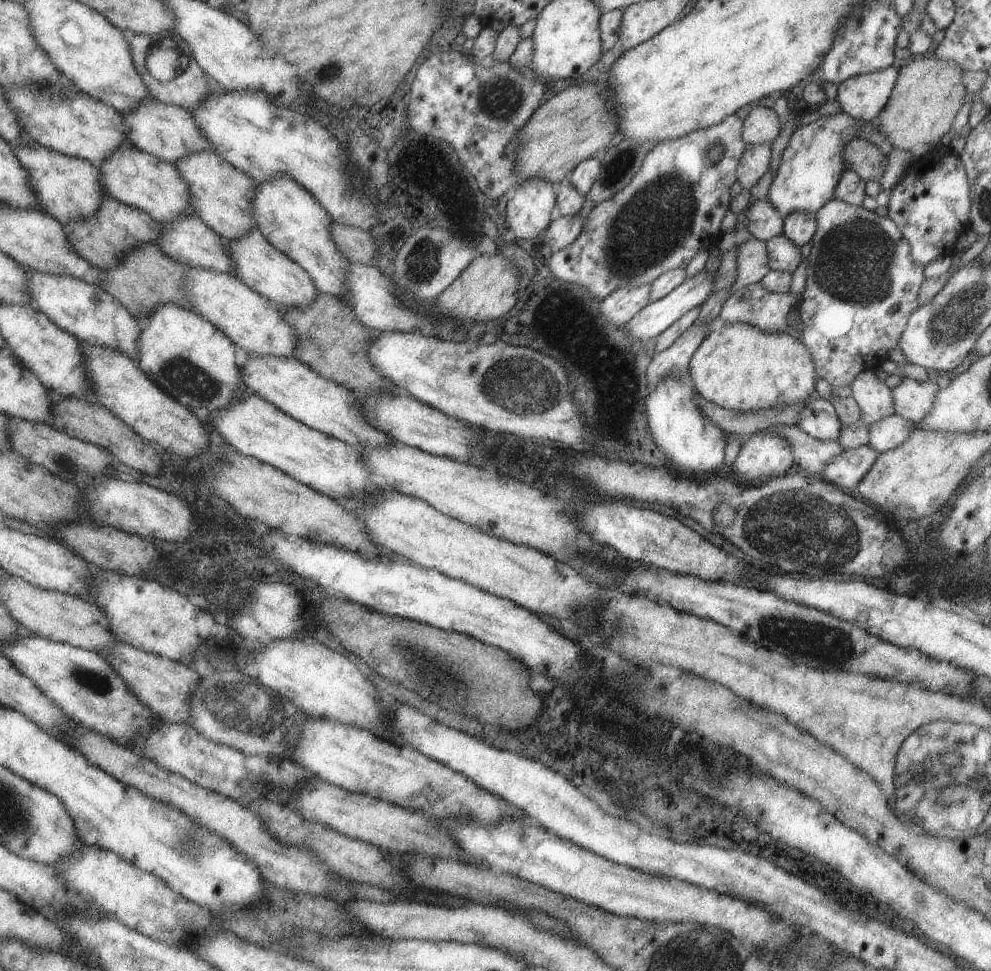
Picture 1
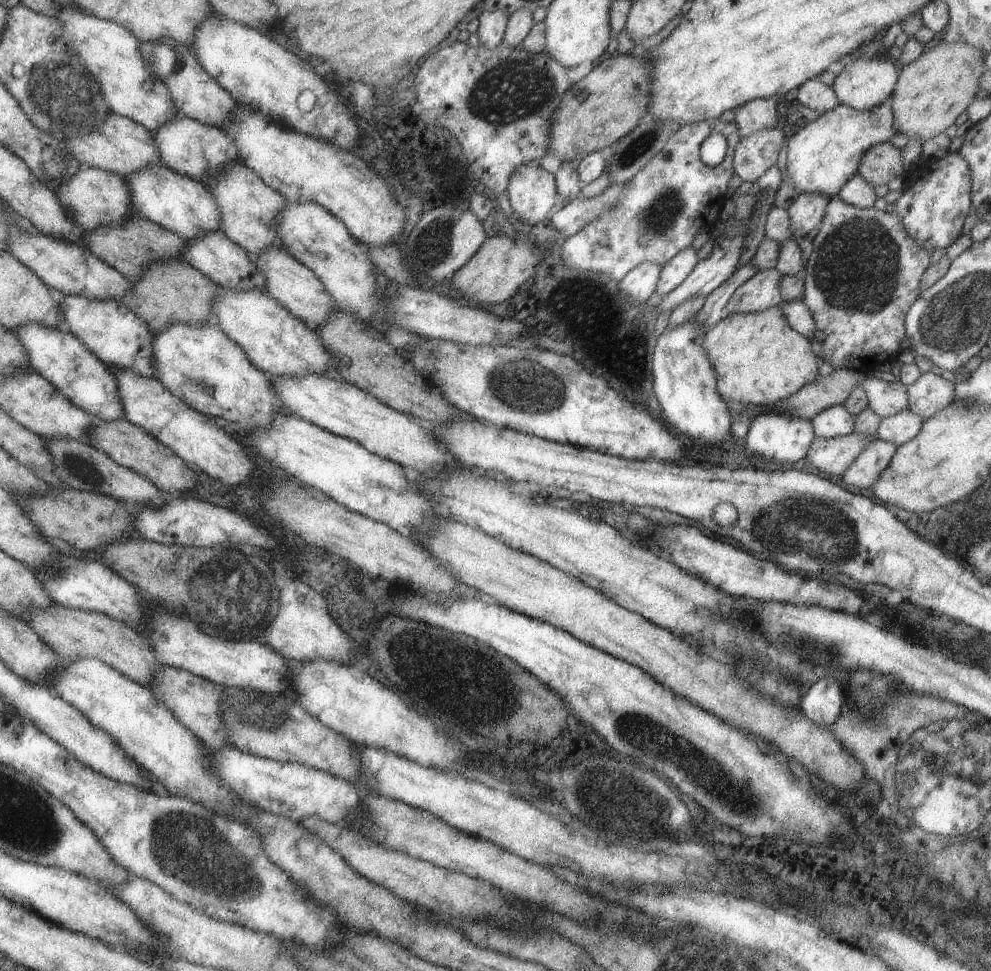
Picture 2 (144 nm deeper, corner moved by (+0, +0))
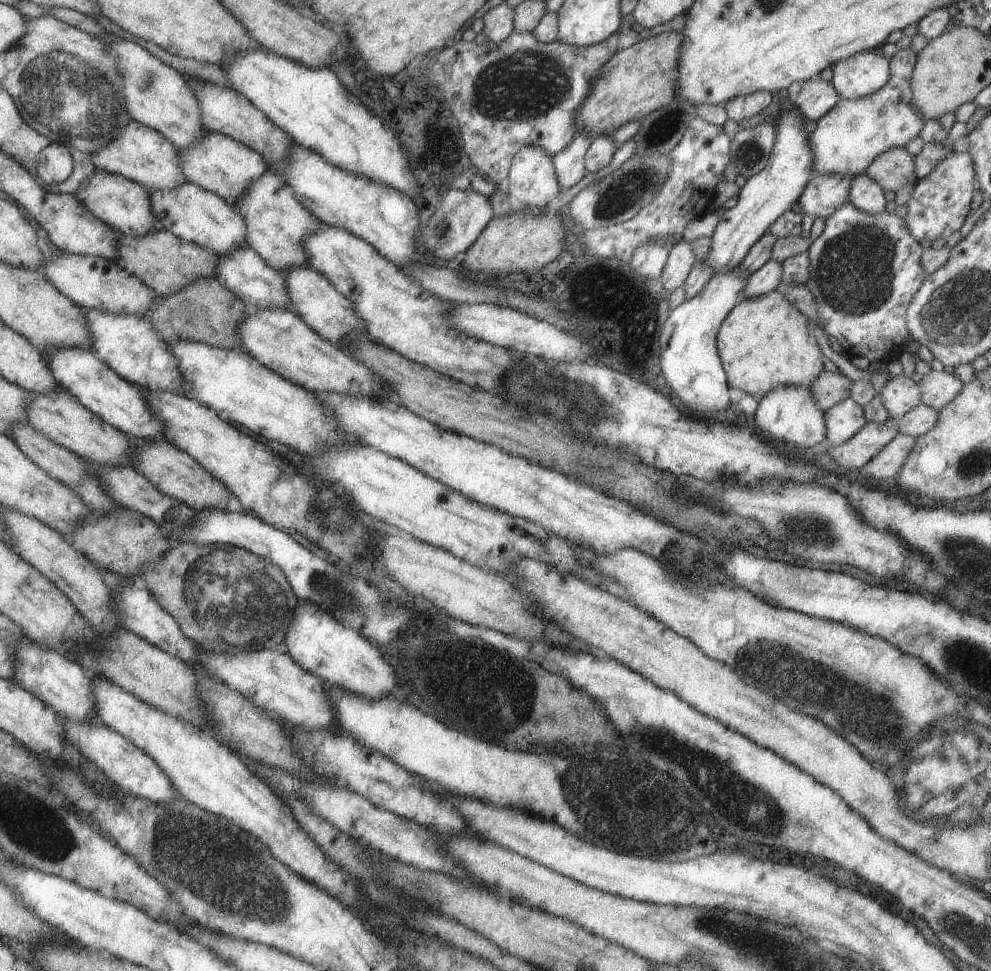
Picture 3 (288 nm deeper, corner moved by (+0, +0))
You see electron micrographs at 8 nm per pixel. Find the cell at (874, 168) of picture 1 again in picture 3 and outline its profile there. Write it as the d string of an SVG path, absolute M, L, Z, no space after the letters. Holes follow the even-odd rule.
M889 148L883 154L879 154L865 170L865 174L875 180L883 192L897 190L905 182L917 182L913 174L913 156L905 148Z

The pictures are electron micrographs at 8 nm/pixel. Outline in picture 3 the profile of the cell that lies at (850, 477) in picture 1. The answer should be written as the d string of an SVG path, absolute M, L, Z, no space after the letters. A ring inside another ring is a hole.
M897 434L885 448L881 448L867 464L859 468L859 474L869 480L893 480L901 470L905 456L913 450L913 444L913 436Z

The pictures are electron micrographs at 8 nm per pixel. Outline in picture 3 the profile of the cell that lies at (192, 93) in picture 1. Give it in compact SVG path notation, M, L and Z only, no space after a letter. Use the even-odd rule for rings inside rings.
M185 76L185 84L191 88L191 94L199 104L201 122L207 132L231 136L233 140L249 146L253 152L259 152L267 164L285 160L287 148L291 144L289 136L285 132L281 132L281 128L277 128L261 110L253 108L253 104L249 104L249 100L245 100L245 96L241 96L239 92L235 92L231 88L221 88L211 82L203 82L203 80L189 78L189 76Z

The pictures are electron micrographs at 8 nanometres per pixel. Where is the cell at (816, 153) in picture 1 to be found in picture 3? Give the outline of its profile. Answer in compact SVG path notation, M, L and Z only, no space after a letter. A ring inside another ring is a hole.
M909 46L907 50L899 50L897 54L893 54L893 58L889 60L889 74L891 78L887 80L887 84L875 92L873 96L861 98L861 100L841 100L825 114L817 120L815 130L811 134L807 134L807 142L813 154L813 172L817 172L817 176L841 176L841 178L855 178L859 174L863 174L867 170L867 166L885 150L889 148L903 148L909 140L919 136L919 130L923 128L925 120L923 116L919 116L919 112L913 108L911 104L911 74L917 62L917 52Z

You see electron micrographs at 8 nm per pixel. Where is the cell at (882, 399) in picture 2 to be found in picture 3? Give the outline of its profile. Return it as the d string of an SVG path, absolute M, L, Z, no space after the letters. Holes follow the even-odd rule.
M907 376L889 378L877 396L881 398L881 404L885 406L889 418L899 418L921 404L919 384L911 382Z

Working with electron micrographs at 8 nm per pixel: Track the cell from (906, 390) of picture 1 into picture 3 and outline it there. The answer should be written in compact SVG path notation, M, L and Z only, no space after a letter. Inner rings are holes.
M931 370L921 378L919 390L921 406L929 406L939 412L947 404L951 404L951 400L955 400L955 396L963 390L963 384L953 374Z

